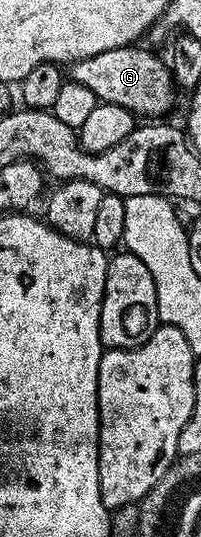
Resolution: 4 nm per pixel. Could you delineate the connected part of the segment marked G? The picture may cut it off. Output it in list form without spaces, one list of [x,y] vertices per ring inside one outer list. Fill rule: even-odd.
[[[141,45],[117,46],[108,52],[100,52],[100,56],[88,56],[84,60],[73,63],[69,67],[70,74],[90,94],[95,94],[98,102],[108,104],[120,104],[122,108],[128,108],[135,116],[142,114],[154,114],[150,116],[162,116],[166,109],[174,102],[174,90],[176,83],[173,73],[165,61],[162,62],[150,50],[141,50]]]

